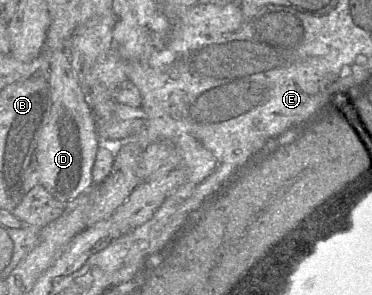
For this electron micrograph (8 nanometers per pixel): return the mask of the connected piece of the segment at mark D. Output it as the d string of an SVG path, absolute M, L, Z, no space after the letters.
M66 49L49 55L47 76L52 107L37 143L35 159L39 167L40 185L55 199L66 204L87 193L94 185L92 168L102 140L88 98L74 74Z

